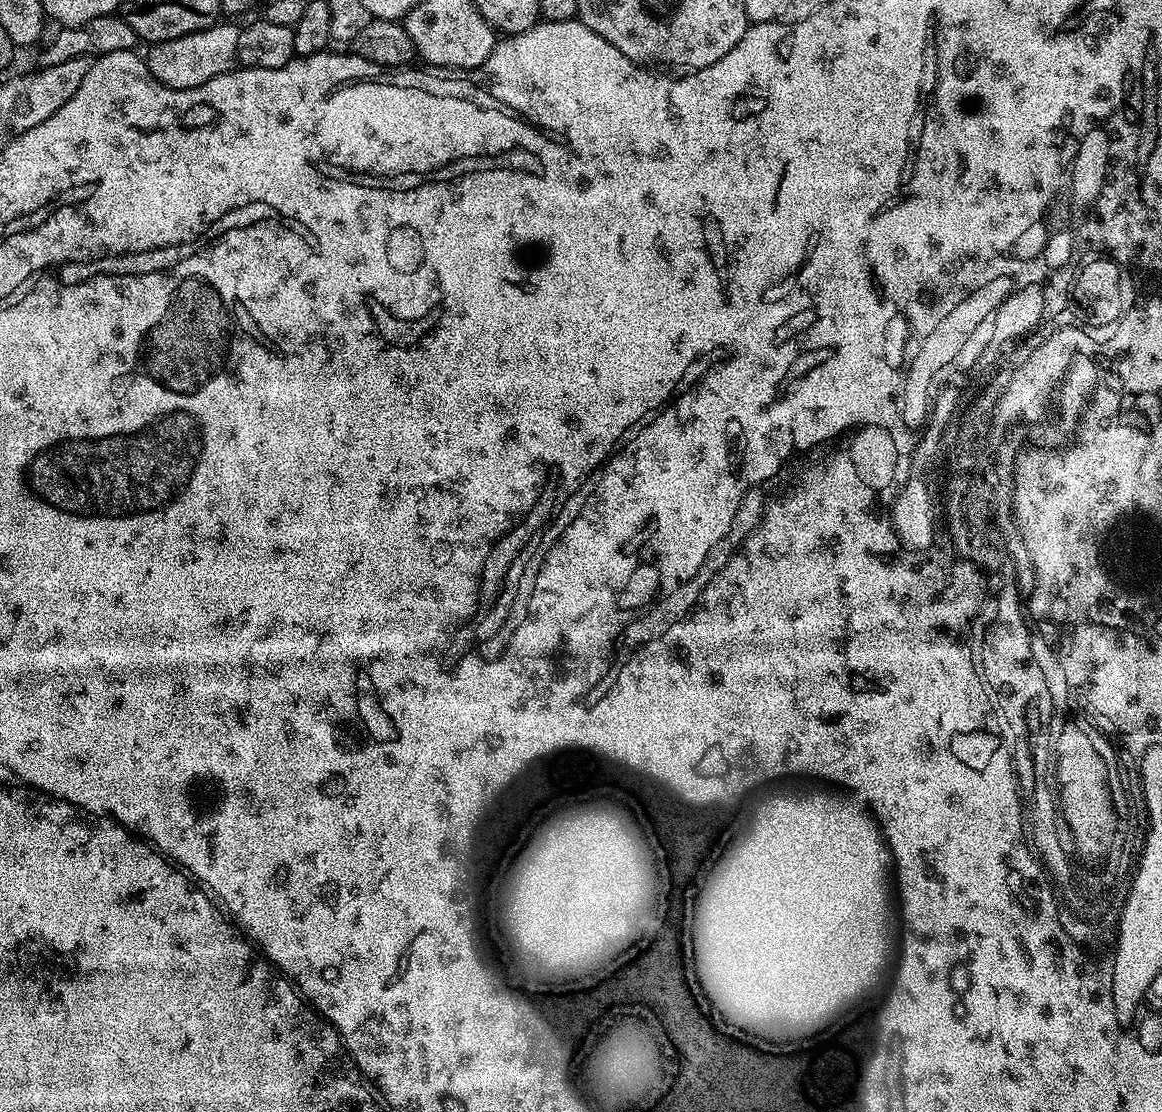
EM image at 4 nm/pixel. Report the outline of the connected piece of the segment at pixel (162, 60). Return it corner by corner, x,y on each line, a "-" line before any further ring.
217,22
210,25
205,32
191,32
182,38
170,38
166,42
151,45
147,49
148,56
146,55
150,74
168,88
186,90
194,86
202,86
210,82
210,78
232,71
237,67
236,51
240,33
240,28
232,24
235,23

